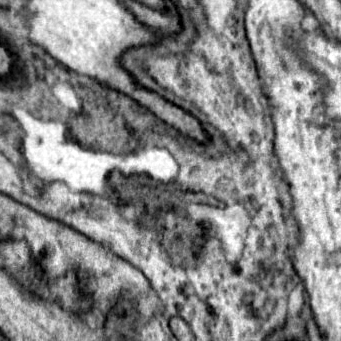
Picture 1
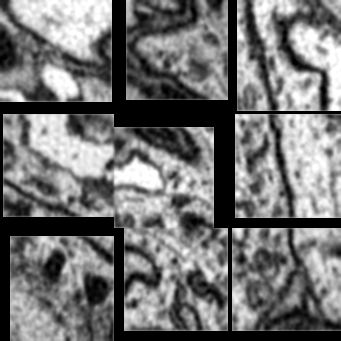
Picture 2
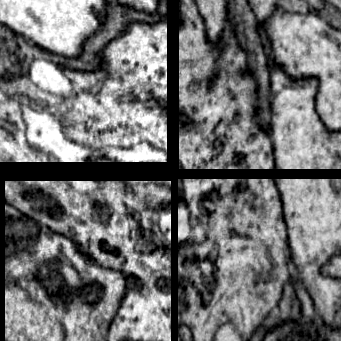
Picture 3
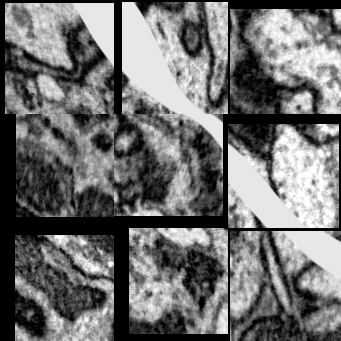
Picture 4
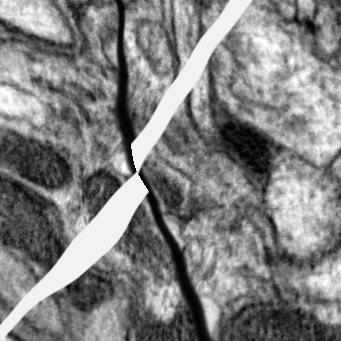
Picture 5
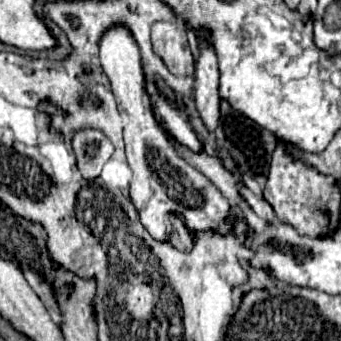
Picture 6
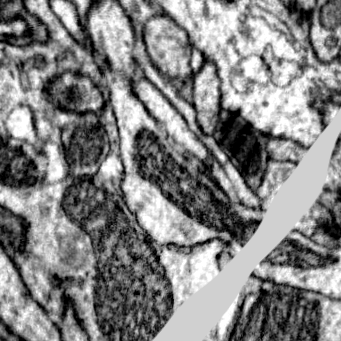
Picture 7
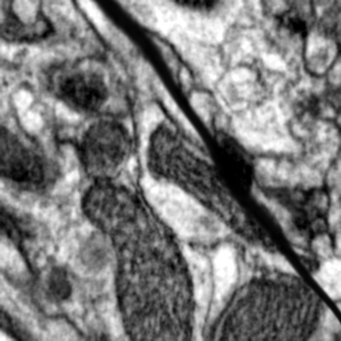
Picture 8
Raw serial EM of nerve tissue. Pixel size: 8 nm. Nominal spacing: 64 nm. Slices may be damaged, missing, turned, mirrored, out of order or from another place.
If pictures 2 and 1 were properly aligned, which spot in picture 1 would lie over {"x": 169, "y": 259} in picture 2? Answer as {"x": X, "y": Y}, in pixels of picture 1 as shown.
{"x": 159, "y": 269}

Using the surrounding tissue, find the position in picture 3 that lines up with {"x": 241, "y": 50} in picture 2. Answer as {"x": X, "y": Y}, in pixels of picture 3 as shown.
{"x": 240, "y": 52}

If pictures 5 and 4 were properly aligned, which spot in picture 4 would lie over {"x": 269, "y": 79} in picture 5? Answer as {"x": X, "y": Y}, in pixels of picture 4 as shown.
{"x": 281, "y": 66}

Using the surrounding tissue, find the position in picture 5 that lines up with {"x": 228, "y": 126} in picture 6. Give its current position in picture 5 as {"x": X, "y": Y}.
{"x": 228, "y": 139}

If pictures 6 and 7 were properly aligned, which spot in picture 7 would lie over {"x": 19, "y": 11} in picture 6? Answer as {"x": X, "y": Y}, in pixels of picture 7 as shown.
{"x": 8, "y": 2}

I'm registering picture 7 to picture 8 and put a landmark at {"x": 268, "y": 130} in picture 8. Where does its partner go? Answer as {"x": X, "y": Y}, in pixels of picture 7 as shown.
{"x": 279, "y": 115}

